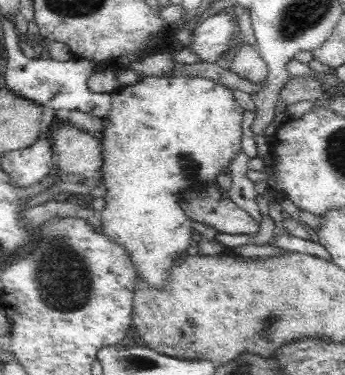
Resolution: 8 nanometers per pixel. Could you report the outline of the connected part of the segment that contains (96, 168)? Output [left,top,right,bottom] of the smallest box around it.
[26,111,108,208]

